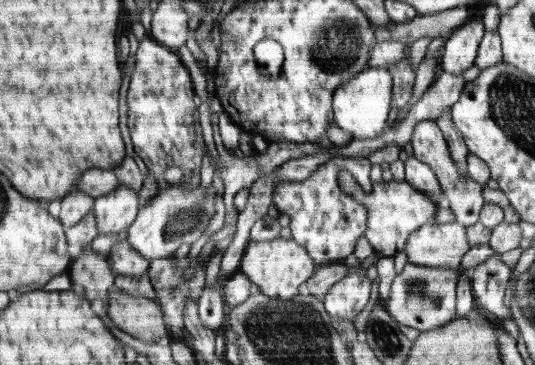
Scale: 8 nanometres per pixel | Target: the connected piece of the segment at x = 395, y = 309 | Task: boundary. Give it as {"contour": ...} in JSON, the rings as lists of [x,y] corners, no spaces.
{"contour":[[[407,262],[403,271],[393,279],[391,298],[385,309],[400,325],[413,327],[420,333],[441,327],[458,318],[456,288],[459,279],[459,272],[450,268],[423,267]]]}

